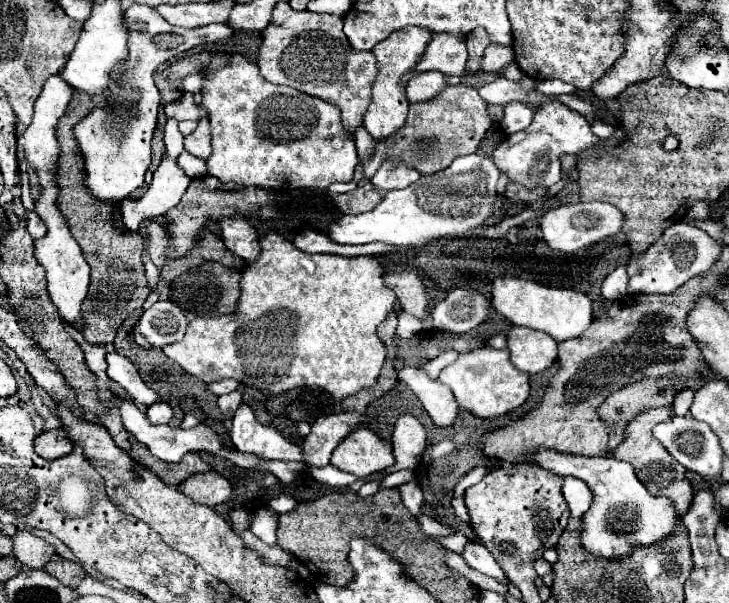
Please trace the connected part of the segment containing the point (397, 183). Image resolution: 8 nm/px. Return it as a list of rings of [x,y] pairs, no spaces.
[[[386,158],[370,182],[376,186],[376,190],[388,192],[388,190],[406,188],[412,182],[416,182],[420,176],[422,174],[416,168],[410,168],[406,162],[396,158]]]

